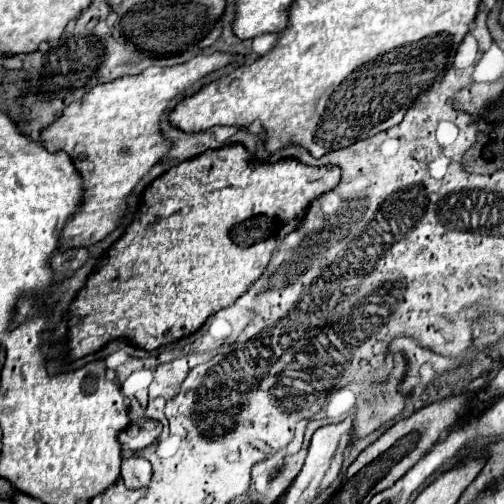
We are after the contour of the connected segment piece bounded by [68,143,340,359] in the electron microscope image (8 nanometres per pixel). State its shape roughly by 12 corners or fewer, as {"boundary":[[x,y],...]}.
{"boundary":[[208,149],[148,185],[70,359],[156,351],[262,277],[338,165]]}

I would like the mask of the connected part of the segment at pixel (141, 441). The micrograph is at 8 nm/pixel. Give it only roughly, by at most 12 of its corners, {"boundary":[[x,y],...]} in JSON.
{"boundary":[[136,419],[120,433],[132,451],[152,445],[162,433],[154,419]]}

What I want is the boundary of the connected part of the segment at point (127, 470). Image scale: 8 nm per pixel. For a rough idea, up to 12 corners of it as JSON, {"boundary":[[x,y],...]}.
{"boundary":[[142,457],[122,461],[128,489],[148,487],[152,465]]}

